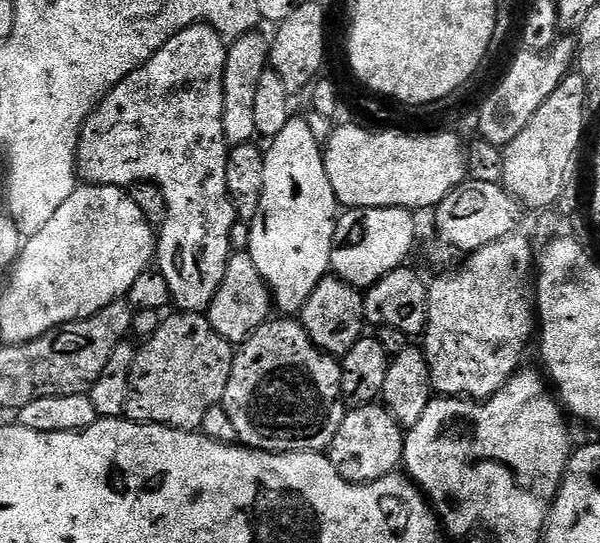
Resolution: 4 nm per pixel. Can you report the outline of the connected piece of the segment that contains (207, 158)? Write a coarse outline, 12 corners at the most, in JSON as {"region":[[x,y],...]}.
{"region":[[177,32],[94,108],[85,183],[150,180],[156,268],[209,309],[236,209],[227,41]]}

